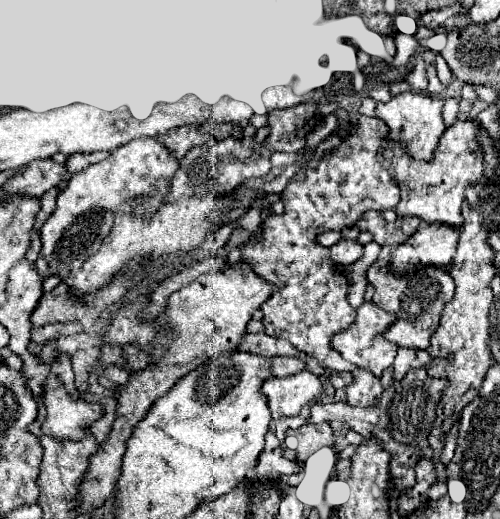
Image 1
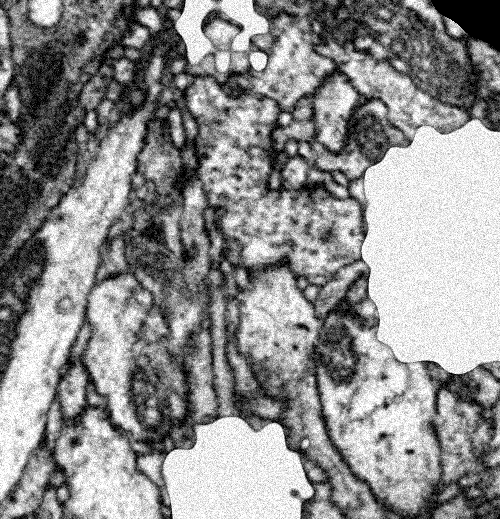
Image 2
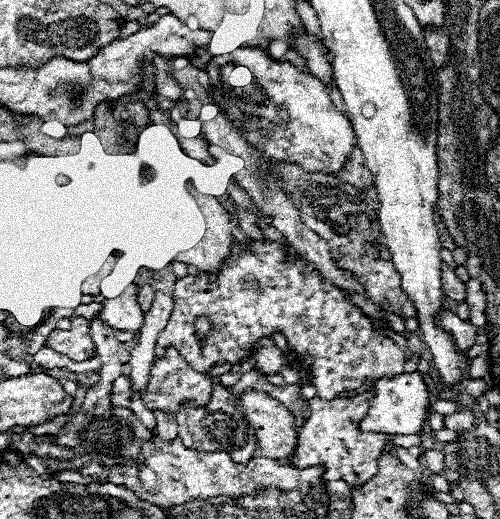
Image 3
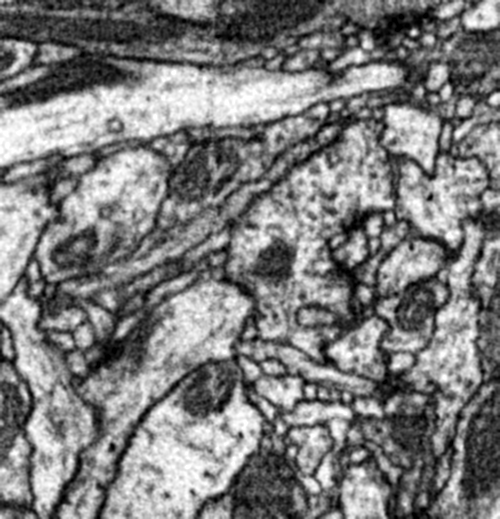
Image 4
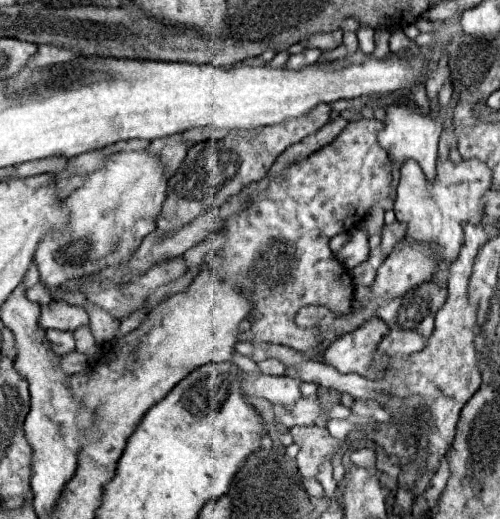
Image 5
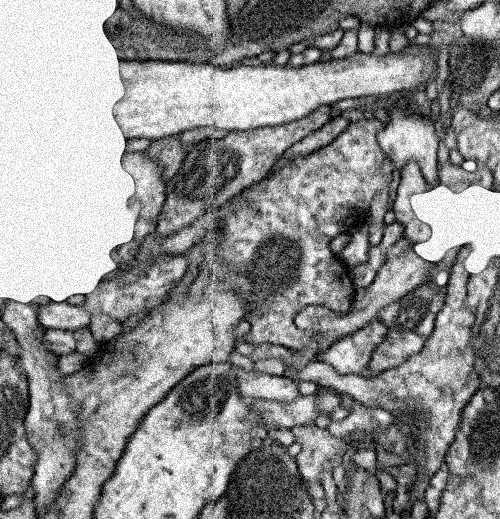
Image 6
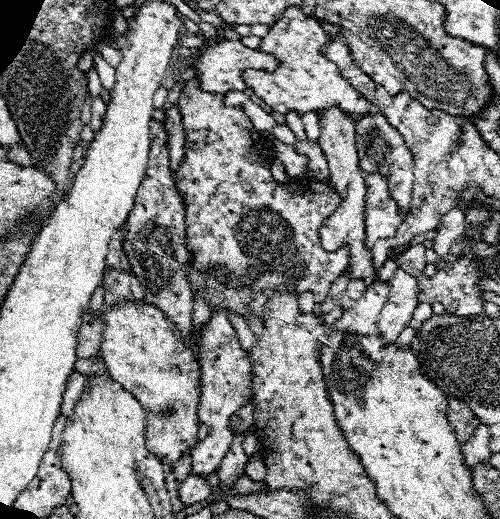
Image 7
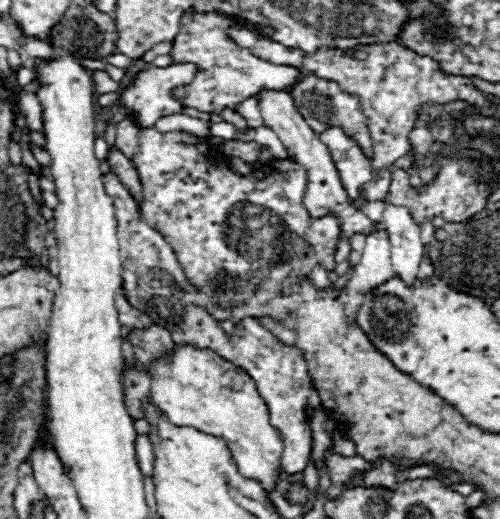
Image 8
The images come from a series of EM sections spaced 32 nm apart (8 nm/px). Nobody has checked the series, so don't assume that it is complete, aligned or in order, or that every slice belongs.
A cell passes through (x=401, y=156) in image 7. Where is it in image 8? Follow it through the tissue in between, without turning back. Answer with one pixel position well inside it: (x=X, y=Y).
(x=321, y=102)

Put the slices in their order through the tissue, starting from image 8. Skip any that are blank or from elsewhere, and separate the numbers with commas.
8, 7, 6, 5, 4, 3, 2, 1

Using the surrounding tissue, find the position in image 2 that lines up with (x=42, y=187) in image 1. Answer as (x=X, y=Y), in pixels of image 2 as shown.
(x=80, y=400)

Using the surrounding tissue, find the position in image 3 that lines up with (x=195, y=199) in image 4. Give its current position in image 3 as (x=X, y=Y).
(x=304, y=198)

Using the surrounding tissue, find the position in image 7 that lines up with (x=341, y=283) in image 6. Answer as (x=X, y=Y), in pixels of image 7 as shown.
(x=314, y=190)

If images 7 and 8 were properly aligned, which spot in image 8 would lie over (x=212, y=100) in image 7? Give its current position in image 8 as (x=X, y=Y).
(x=148, y=131)

